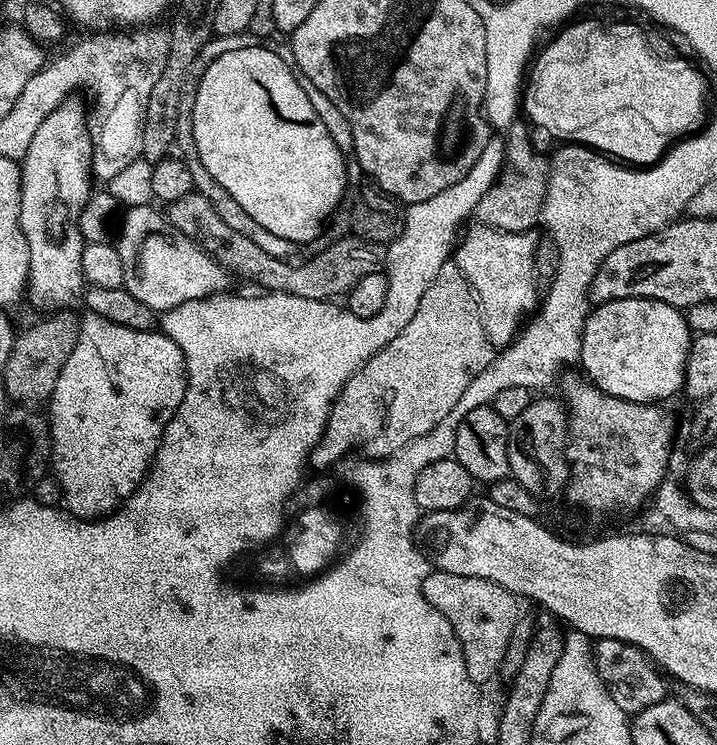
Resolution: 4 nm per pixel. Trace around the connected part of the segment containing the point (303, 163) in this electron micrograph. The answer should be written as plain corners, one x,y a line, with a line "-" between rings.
232,48
229,52
214,57
209,62
208,69
201,74
200,85
196,88
196,97
192,100
192,140
196,143
196,156
200,159
201,166
212,175
213,182
258,227
265,228
270,235
277,236
280,240
289,240
292,244
308,244
323,230
328,215
339,206
340,199
344,196
344,156
340,153
340,148
336,145
331,130
324,125
319,110
312,105
312,100
308,97
309,89
302,83
293,65
287,59
285,60
272,48

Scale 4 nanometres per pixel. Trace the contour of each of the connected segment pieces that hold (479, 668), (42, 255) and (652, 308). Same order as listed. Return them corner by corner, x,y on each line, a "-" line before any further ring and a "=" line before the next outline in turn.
439,570
429,571
428,577
422,582
422,594
426,598
426,602
430,602
430,606
434,606
434,610
438,610
442,614
442,618
446,618
446,622
450,622
450,626
464,651
468,677
477,686
484,686
484,683
491,676
495,677
499,673
500,663
506,654
506,646
510,642
510,634
514,630
518,619
518,613
516,613
517,597
486,578
470,578
462,574
446,574
=
69,98
52,111
34,130
30,146
25,150
20,165
20,224
29,246
29,272
26,287
26,300
36,308
52,310
52,296
56,302
62,302
62,310
73,307
81,299
86,287
82,274
82,250
86,241
78,230
78,214
86,206
88,197
94,188
92,174
92,139
88,133
85,105
80,105
76,98
=
611,300
589,311
582,330
579,363
584,364
587,379
606,394
635,404
656,404
684,388
684,367
693,337
685,313
666,302

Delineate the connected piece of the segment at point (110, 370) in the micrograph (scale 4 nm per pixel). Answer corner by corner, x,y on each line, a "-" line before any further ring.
97,312
80,316
78,338
62,374
47,401
48,429
52,435
51,471
64,491
63,507
82,520
103,518
116,511
134,495
144,481
148,465
156,455
164,427
182,406
188,376
184,373
184,355
170,337
160,330
130,330
110,322

